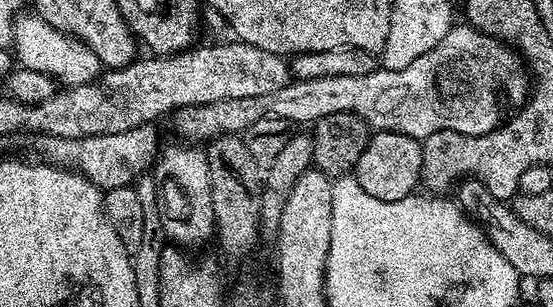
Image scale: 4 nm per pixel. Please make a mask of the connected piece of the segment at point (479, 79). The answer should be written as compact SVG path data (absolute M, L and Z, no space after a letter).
M460 22L452 27L434 46L434 50L426 50L422 58L414 58L406 70L386 70L381 67L370 74L357 76L335 76L334 78L310 78L309 80L293 79L282 90L274 90L270 94L262 94L258 98L242 98L241 100L223 100L213 104L195 104L189 108L179 109L180 132L185 141L207 142L214 136L240 134L254 122L262 118L278 118L287 120L289 125L305 124L311 126L326 114L358 114L360 120L368 123L369 129L382 132L397 132L423 142L430 134L442 130L454 130L467 136L481 136L490 130L500 127L509 110L523 106L530 95L530 76L526 65L519 55L504 41L478 31L477 28Z

